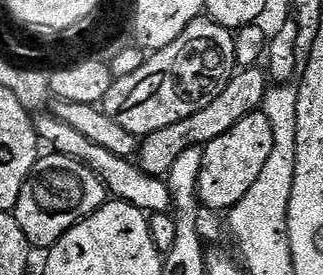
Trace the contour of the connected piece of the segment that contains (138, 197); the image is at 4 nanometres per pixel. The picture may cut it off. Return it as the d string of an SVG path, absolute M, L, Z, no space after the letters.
M47 111L41 115L38 114L35 117L35 130L44 146L51 145L47 147L54 152L85 163L85 167L92 169L118 200L129 203L148 215L172 212L171 189L164 178L149 175L134 160L121 155L113 155L113 151L101 147L101 143L93 143L93 139L85 139L85 135L81 135L81 131L77 131L77 127L57 119L54 112Z

